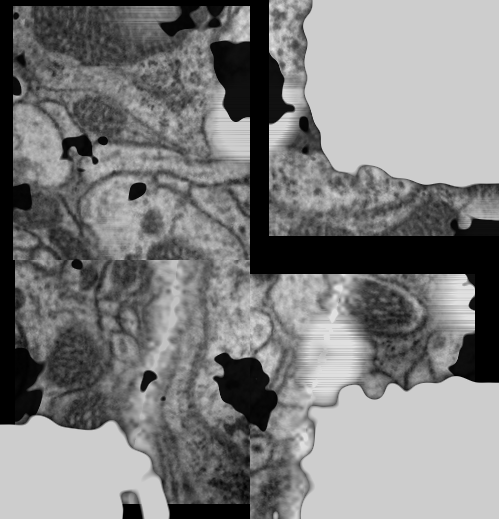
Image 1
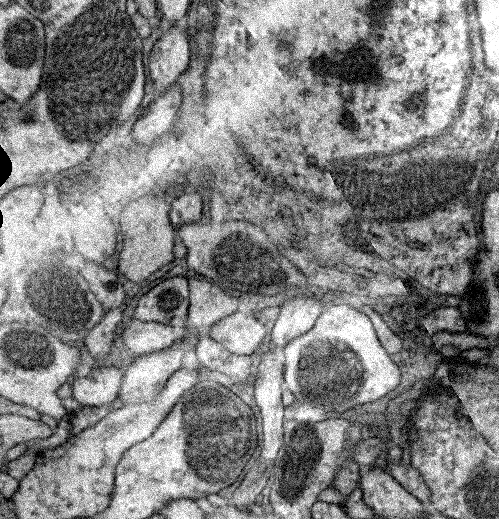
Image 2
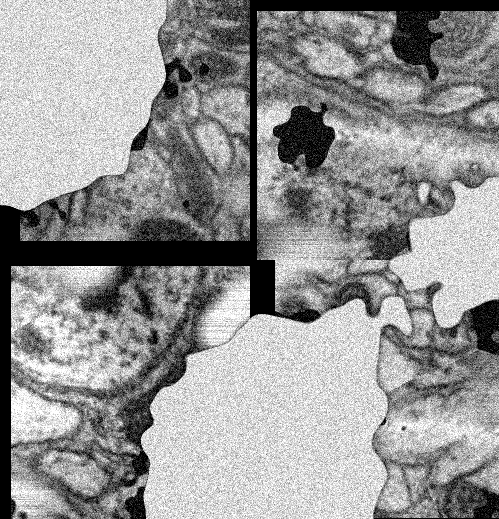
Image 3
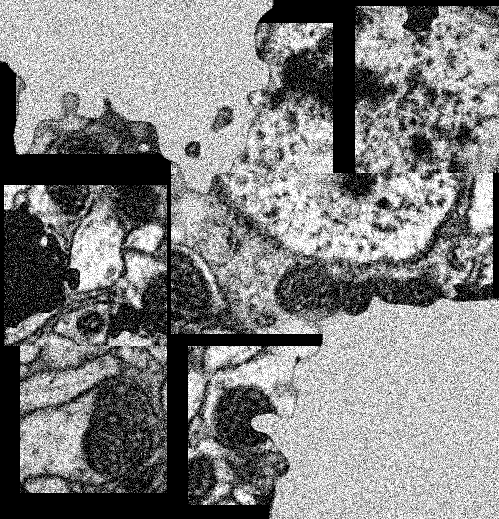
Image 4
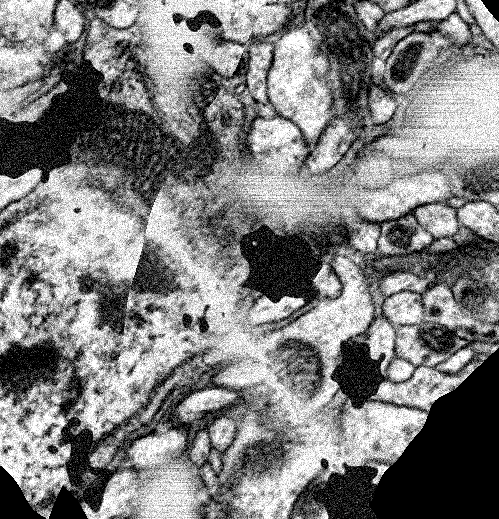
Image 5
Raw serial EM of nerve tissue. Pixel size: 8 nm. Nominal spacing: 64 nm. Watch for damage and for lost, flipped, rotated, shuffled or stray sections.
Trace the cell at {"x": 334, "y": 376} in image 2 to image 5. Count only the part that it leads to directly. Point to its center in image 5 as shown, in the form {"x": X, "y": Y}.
{"x": 298, "y": 88}

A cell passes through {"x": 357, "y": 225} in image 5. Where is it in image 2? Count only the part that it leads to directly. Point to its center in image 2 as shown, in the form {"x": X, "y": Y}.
{"x": 207, "y": 304}

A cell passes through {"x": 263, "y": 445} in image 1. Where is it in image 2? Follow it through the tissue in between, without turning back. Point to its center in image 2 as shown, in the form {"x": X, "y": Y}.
{"x": 101, "y": 387}

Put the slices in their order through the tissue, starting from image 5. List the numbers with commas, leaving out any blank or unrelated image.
5, 1, 3, 4, 2

